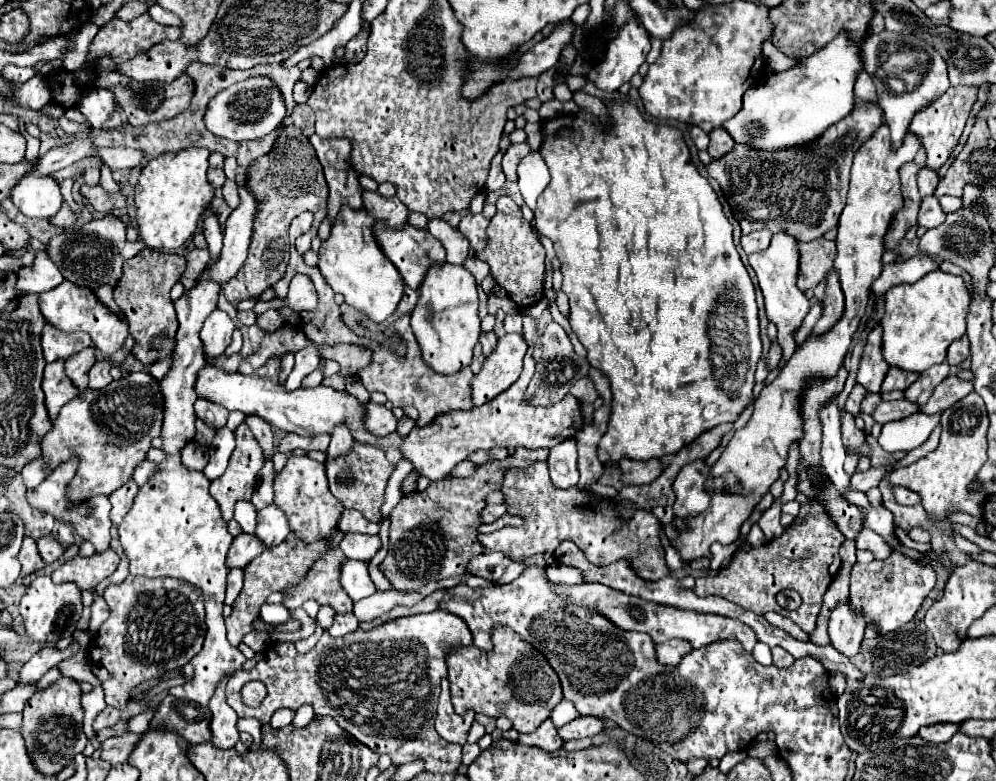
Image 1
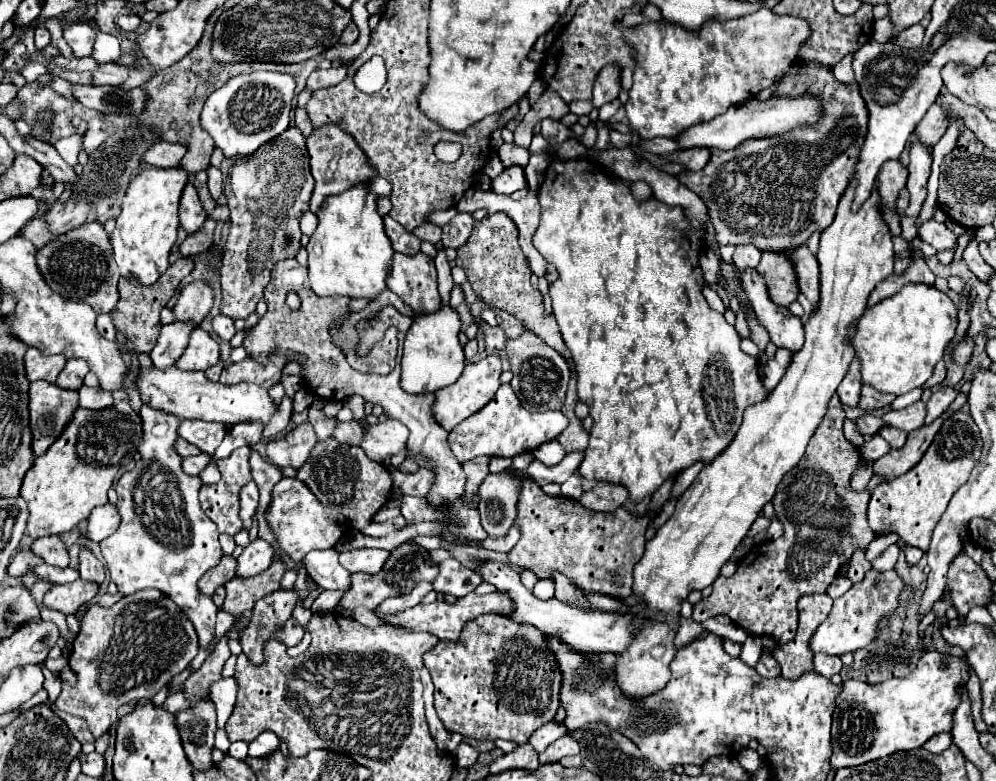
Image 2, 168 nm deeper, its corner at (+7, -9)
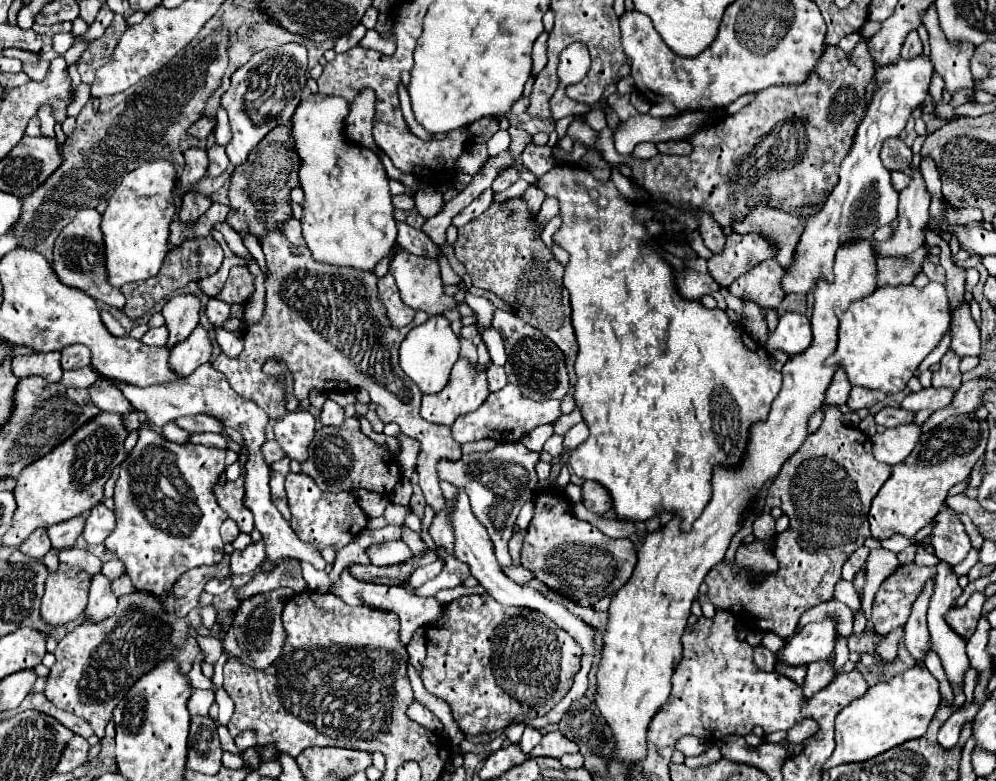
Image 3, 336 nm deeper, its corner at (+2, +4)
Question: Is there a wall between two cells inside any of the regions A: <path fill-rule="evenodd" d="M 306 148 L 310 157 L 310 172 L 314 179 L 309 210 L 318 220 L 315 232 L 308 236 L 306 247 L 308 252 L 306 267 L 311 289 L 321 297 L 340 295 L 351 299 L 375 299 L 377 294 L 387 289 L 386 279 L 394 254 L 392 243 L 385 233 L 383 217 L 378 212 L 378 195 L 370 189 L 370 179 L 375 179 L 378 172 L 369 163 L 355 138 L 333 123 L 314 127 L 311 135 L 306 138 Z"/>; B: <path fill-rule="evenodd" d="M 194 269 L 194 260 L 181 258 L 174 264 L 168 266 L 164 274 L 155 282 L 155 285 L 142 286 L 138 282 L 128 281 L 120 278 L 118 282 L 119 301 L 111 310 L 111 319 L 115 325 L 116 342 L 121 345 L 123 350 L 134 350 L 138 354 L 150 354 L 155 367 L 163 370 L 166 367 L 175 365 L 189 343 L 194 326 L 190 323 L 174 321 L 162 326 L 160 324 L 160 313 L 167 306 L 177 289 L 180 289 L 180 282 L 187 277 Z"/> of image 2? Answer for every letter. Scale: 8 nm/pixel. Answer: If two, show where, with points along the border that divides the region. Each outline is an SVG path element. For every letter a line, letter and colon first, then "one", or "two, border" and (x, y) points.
A: two, border (369, 180), (364, 179), (347, 189), (328, 195), (314, 213)
B: two, border (162, 326), (156, 340), (150, 353)

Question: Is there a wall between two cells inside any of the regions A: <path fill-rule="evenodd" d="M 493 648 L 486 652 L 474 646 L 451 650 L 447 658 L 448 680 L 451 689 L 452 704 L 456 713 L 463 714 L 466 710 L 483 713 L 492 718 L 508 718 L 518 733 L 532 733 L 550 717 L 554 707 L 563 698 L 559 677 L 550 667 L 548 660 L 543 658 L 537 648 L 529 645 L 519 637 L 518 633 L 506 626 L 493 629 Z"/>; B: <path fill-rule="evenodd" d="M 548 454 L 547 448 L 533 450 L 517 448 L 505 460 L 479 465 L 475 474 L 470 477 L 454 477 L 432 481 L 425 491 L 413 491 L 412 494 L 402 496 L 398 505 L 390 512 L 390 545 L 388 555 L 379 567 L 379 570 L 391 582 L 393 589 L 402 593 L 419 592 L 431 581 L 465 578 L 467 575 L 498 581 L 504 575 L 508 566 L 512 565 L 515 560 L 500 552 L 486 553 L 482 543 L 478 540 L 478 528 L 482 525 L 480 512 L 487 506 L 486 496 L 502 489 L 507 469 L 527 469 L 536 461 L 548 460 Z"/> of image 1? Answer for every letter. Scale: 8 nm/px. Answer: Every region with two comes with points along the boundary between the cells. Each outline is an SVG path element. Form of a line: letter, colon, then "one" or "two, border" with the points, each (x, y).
A: one
B: two, border (484, 552), (476, 555), (466, 566), (468, 574)

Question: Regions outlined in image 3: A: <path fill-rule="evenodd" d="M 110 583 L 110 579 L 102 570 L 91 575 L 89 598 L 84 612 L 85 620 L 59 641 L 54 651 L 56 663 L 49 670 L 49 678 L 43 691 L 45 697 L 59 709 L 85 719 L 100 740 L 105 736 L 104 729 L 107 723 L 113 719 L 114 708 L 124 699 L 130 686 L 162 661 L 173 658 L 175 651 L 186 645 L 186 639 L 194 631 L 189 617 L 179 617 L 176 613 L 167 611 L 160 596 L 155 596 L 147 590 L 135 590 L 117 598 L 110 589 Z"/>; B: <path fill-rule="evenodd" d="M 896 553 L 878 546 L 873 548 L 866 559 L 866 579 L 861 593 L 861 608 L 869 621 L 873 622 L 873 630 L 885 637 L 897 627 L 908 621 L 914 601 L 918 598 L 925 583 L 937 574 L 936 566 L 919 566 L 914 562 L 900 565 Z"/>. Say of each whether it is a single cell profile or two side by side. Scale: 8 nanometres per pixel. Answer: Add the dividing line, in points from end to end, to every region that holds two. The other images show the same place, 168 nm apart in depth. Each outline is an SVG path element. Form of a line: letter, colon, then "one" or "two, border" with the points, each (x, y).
A: two, border (118, 598), (116, 609), (110, 616), (101, 620), (85, 620)
B: two, border (899, 564), (877, 588), (872, 601), (869, 619)

